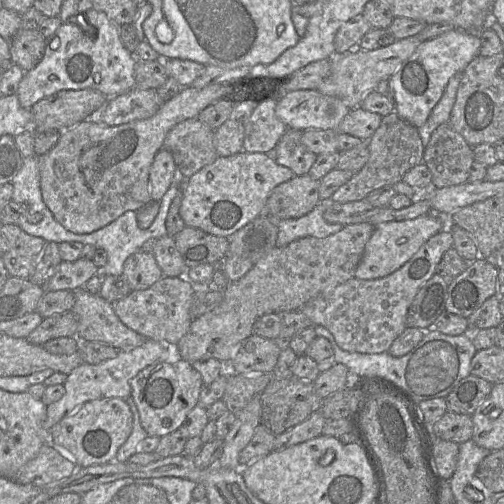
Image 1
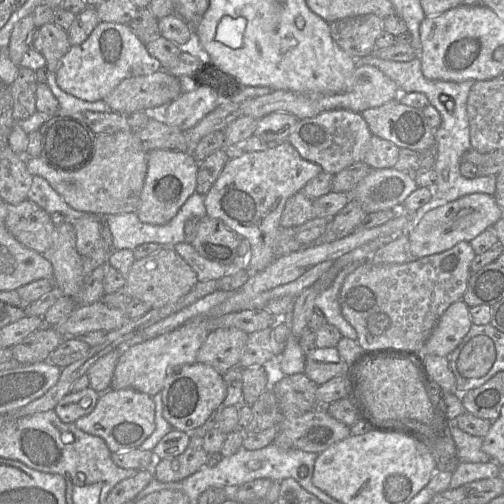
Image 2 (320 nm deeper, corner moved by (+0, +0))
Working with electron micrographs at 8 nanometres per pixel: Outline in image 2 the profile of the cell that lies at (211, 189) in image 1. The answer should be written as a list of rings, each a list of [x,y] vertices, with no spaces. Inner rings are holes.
[[[289,142],[227,161],[204,197],[206,215],[220,220],[249,242],[251,273],[263,271],[278,258],[280,219],[286,201],[322,171],[318,164],[304,159]]]

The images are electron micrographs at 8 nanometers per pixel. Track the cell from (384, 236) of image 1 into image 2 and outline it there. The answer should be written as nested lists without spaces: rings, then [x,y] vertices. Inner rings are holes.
[[[465,195],[430,210],[407,230],[411,253],[416,259],[420,259],[449,250],[460,242],[470,242],[502,217],[502,212],[492,195]]]

